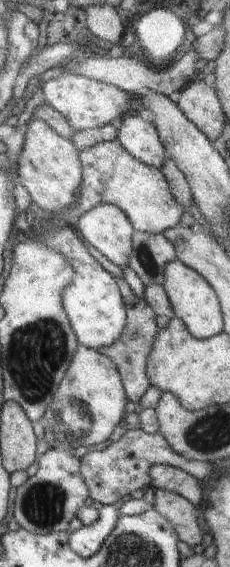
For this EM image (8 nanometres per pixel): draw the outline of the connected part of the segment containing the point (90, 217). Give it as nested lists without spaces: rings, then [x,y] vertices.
[[[100,203],[83,212],[76,227],[81,238],[97,248],[110,262],[122,269],[129,266],[134,225],[123,209],[114,204]]]

